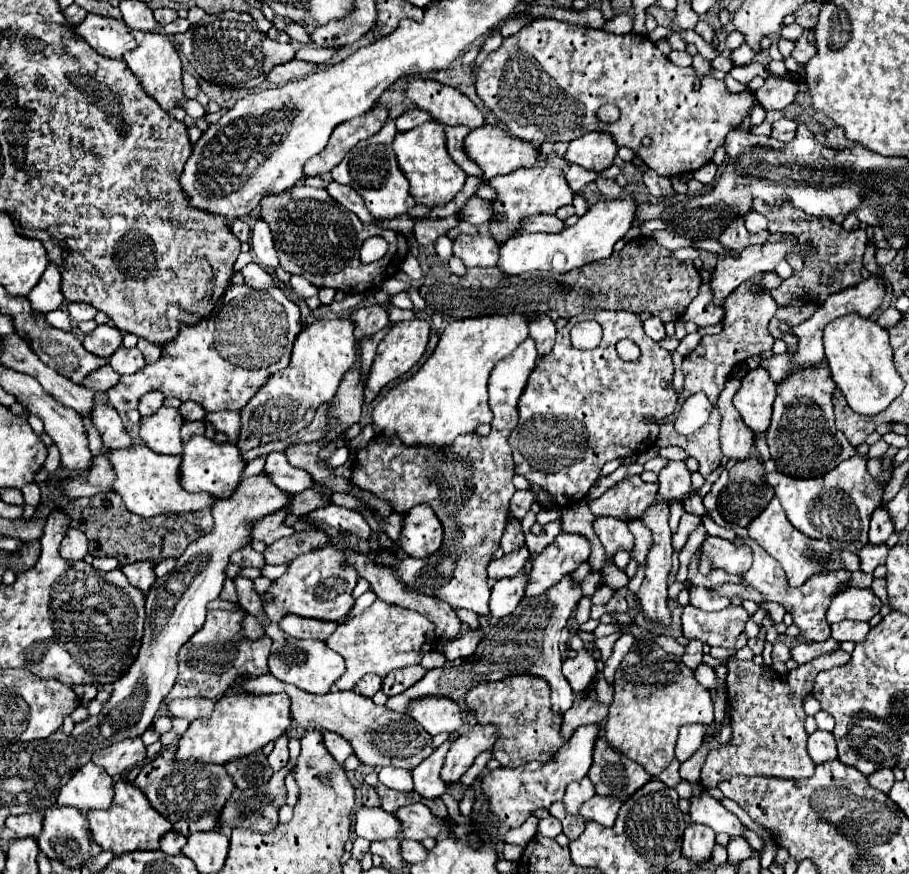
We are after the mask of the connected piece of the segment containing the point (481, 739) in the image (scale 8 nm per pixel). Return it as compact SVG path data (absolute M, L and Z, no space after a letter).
M478 724L452 740L452 746L444 758L440 778L444 784L456 784L460 776L472 766L474 758L494 746L496 732L492 728L480 728Z

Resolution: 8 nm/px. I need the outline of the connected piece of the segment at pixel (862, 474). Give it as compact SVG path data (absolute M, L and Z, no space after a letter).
M850 456L832 472L820 478L790 478L780 472L766 474L766 482L776 490L776 496L788 520L806 536L826 540L836 550L860 552L868 544L868 522L872 512L882 504L884 484L866 470L866 456Z

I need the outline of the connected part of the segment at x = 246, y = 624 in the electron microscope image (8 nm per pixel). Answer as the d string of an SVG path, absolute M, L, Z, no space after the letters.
M246 612L242 623L242 635L250 640L256 640L265 635L264 629L258 623L257 619L248 612Z

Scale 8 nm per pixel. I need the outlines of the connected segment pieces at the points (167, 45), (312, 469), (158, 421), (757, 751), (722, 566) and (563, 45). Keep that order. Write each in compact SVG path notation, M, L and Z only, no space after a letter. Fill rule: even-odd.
M130 30L130 34L136 38L138 46L124 54L124 62L134 72L134 76L140 80L140 84L144 84L144 90L150 96L154 96L154 100L164 110L186 106L188 98L182 92L182 60L176 48L172 46L172 42L168 40L168 36L156 34L156 32L140 32L140 30Z
M325 439L316 440L312 444L292 444L290 448L286 448L286 458L292 466L306 470L314 482L324 484L326 488L330 488L332 492L350 492L348 480L344 478L336 478L332 474L332 468L328 468L326 464L320 462L320 450L326 446Z
M160 408L154 416L140 420L140 438L144 444L160 454L182 454L180 426L184 424L182 416L174 408Z
M844 650L828 652L796 670L790 670L788 682L782 682L780 674L772 666L756 666L754 662L736 662L728 660L728 716L732 726L732 742L718 750L712 750L706 756L702 766L700 784L704 788L716 786L720 780L726 780L732 774L756 774L756 776L782 776L782 778L806 778L814 774L816 764L808 756L804 730L804 708L802 698L812 690L814 678L818 672L832 666L842 666L850 660L850 654Z
M706 536L700 546L700 558L712 562L712 570L744 574L752 566L752 550L746 544L734 544L718 536Z
M536 20L524 26L518 34L504 38L502 46L490 52L480 64L476 78L476 94L492 110L492 114L508 126L512 136L540 146L544 142L572 142L592 130L612 132L612 136L616 136L616 144L630 146L636 156L660 176L676 176L698 170L712 160L714 150L724 144L730 130L742 124L752 106L760 104L764 110L782 110L794 102L796 92L796 82L780 76L768 76L764 86L756 92L732 94L722 80L716 80L710 74L698 78L692 66L680 68L672 64L654 42L640 34L616 36L606 30L594 30L558 20ZM602 104L616 104L620 108L620 120L612 124L598 120L596 110ZM644 136L652 138L650 148L642 146L640 138Z

